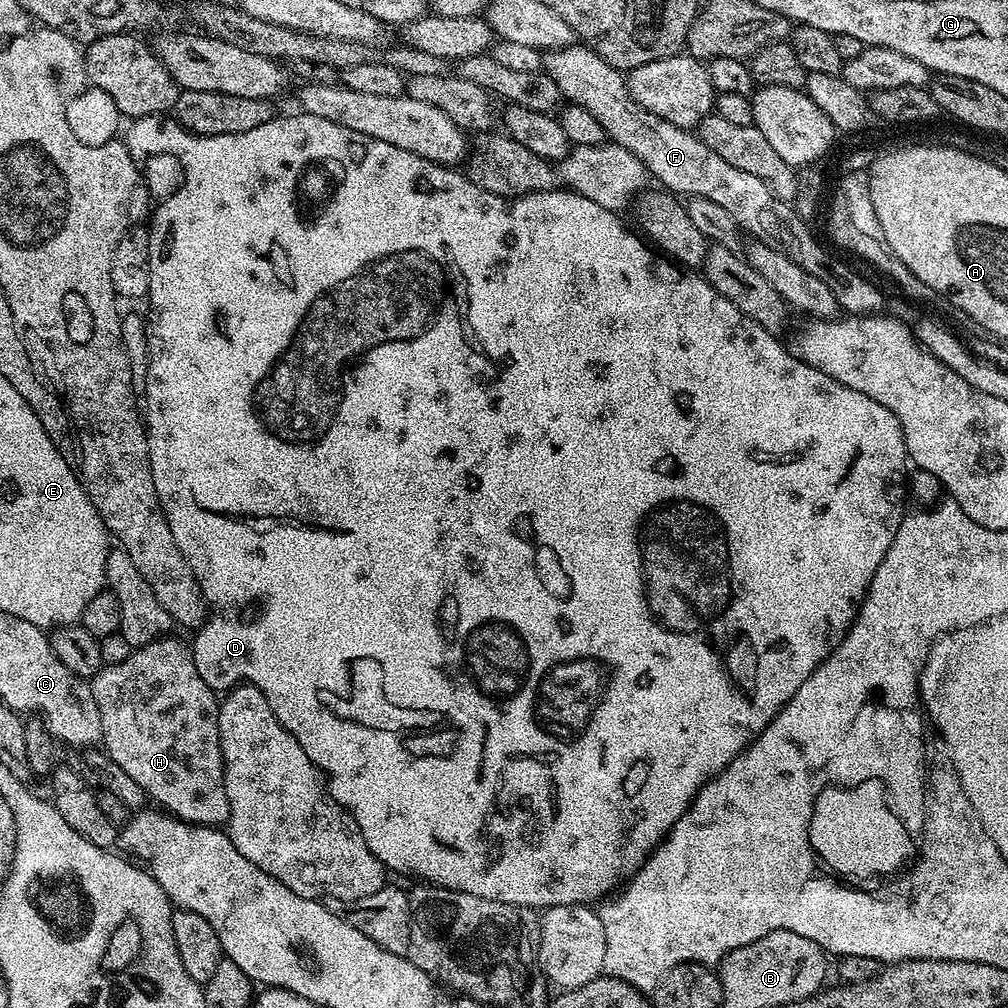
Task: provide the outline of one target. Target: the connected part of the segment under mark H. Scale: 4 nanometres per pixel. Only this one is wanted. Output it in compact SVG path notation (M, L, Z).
M169 634L159 640L151 640L149 644L143 644L140 648L133 648L126 662L103 665L100 673L91 677L90 687L94 694L94 702L98 702L98 718L102 718L102 734L104 735L102 748L108 751L107 759L122 766L122 770L126 770L126 774L130 774L130 778L134 778L134 782L142 786L145 797L159 805L163 811L171 812L180 820L185 820L187 824L224 826L228 823L228 799L224 785L224 759L218 738L218 714L220 713L218 696L210 686L206 686L206 682L202 682L198 674L198 666L194 666L191 647L187 643L183 644L182 641L175 640L174 637L175 635Z

